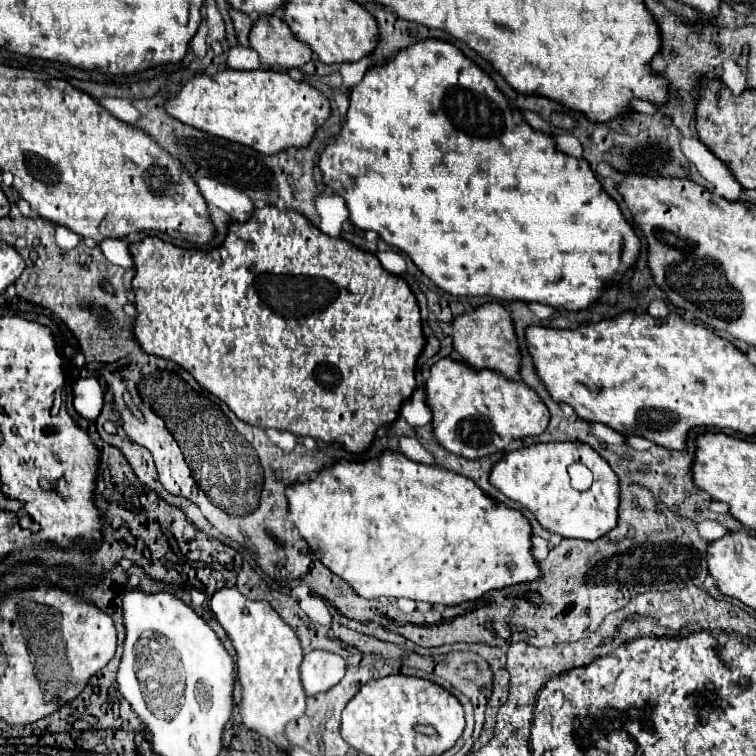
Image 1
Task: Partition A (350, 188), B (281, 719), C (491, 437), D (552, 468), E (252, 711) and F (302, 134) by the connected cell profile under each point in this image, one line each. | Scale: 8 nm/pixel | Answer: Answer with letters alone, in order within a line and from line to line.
A
B E
C
D
F

